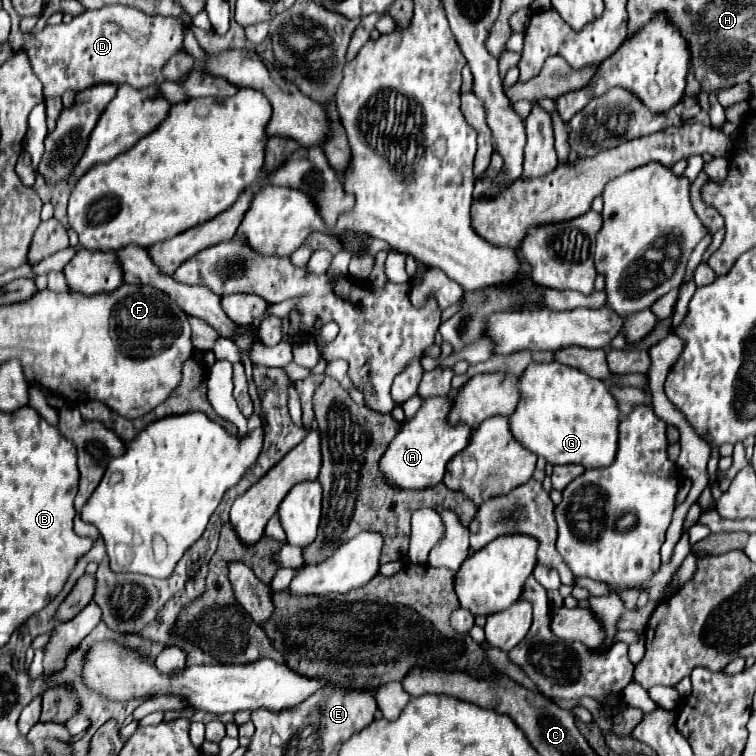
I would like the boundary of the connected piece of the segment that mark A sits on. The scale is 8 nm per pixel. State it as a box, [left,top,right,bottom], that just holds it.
[380,398,474,490]

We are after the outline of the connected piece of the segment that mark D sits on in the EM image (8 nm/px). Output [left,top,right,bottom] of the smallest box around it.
[24,4,186,98]

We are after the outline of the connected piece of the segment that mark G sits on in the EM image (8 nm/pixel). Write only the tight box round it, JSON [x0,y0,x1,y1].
[510,360,620,468]

